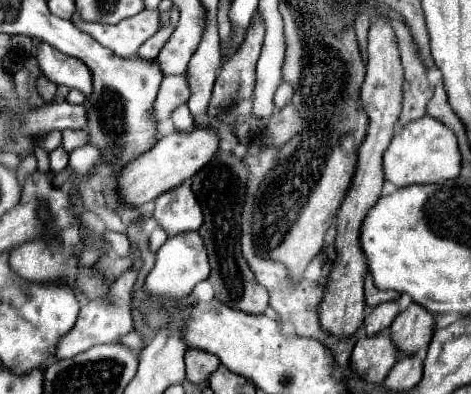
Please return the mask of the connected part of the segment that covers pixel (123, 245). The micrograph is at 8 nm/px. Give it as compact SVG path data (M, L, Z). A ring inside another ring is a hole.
M105 231L103 237L105 237L105 241L113 247L113 251L115 251L119 257L129 257L131 247L129 247L129 239L127 239L127 235L113 233L113 231Z

